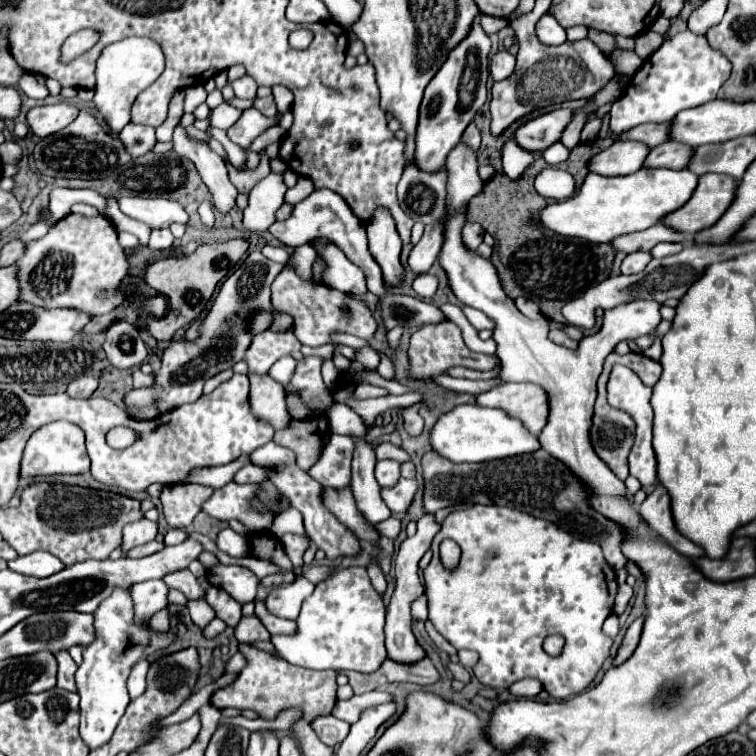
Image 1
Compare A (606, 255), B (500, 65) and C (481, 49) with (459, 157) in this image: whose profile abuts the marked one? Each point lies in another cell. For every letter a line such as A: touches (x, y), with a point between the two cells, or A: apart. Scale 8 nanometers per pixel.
A: touches (477, 194)
B: apart
C: touches (450, 151)

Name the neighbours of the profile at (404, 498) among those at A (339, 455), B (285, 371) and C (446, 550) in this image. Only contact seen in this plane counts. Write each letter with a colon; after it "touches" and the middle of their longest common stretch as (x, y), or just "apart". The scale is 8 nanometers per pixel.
A: apart
B: apart
C: apart

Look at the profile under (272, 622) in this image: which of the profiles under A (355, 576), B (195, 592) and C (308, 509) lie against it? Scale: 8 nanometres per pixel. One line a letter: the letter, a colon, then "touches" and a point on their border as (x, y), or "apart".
A: touches (287, 633)
B: apart
C: apart

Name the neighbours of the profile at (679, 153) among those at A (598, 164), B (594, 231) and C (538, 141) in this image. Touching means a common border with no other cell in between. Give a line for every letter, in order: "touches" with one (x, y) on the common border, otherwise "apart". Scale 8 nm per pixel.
A: touches (647, 157)
B: touches (666, 168)
C: apart

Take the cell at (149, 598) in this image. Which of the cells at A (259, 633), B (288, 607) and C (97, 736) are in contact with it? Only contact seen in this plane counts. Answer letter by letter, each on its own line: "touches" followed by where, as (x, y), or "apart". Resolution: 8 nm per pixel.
A: apart
B: apart
C: touches (134, 608)

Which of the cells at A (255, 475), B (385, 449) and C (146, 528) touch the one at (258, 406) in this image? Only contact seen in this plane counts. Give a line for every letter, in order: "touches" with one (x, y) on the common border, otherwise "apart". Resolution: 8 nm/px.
A: apart
B: apart
C: apart

